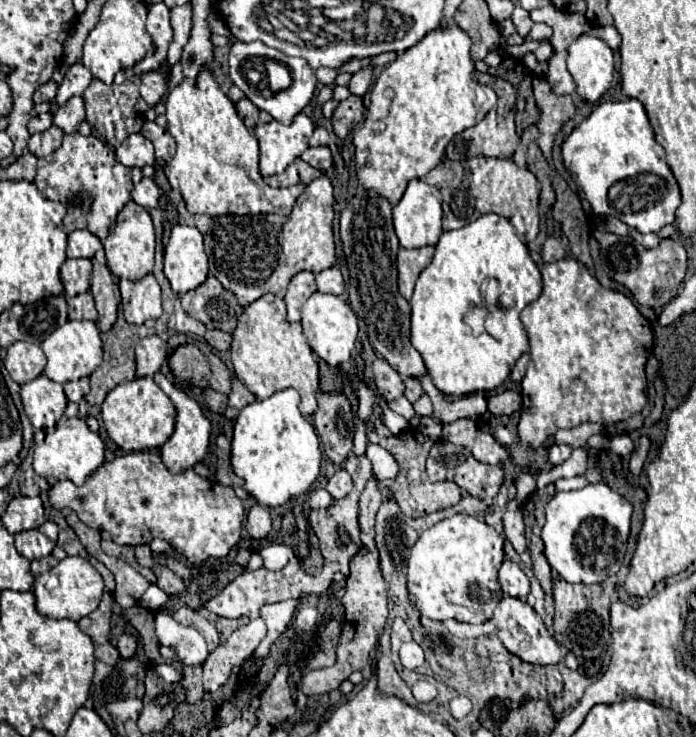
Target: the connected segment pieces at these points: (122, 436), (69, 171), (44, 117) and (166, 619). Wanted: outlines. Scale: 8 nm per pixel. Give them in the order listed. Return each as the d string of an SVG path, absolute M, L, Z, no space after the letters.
M137 377L111 389L101 405L101 417L109 437L125 451L159 449L175 429L175 407L153 377Z
M81 133L65 135L63 145L55 153L37 161L37 175L33 183L47 199L57 203L63 201L67 205L67 215L61 221L65 233L87 229L101 241L109 235L117 213L131 201L133 189L131 169L123 167L115 159L115 149L95 135L83 137Z
M39 113L37 117L33 117L29 121L29 133L39 133L39 131L45 131L47 127L51 127L53 123L53 115L51 113Z
M163 611L155 615L155 629L159 643L171 647L181 665L201 667L205 663L209 651L203 635L197 629L177 623L170 614Z

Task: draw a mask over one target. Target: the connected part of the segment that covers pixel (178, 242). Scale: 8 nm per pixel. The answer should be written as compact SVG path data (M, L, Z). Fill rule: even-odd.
M175 225L173 239L165 245L165 275L173 293L183 295L207 279L207 255L203 247L203 235L197 227Z

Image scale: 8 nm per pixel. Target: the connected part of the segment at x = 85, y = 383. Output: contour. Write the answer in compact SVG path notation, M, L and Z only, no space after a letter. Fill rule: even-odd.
M89 379L71 381L66 383L63 387L68 401L79 402L89 393Z

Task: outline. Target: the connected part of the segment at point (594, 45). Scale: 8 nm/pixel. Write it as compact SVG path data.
M581 35L569 45L567 67L577 83L577 95L587 103L597 103L613 81L613 51L605 41Z

